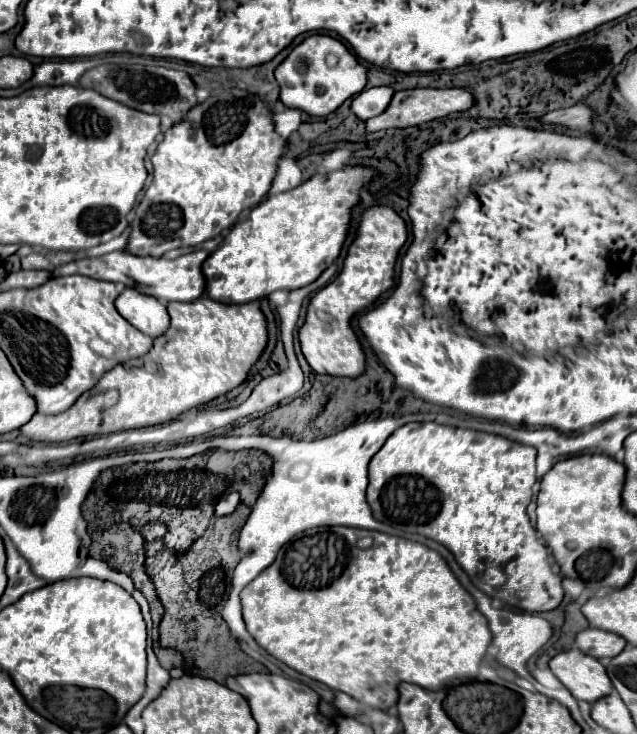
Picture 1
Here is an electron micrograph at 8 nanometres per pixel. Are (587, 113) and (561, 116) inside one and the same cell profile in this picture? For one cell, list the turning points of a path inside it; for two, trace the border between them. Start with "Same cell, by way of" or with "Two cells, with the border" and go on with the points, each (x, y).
Same cell, by way of (574, 113)

